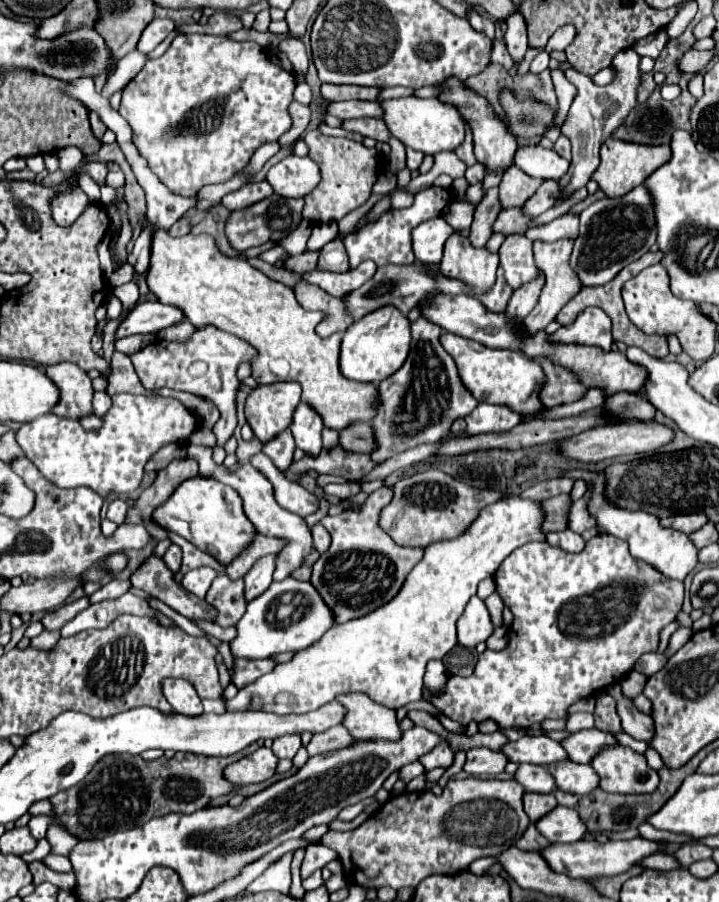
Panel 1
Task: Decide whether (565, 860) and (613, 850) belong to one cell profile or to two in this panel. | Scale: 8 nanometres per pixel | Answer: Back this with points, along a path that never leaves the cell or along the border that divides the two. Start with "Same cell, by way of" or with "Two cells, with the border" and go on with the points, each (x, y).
Same cell, by way of (589, 852)

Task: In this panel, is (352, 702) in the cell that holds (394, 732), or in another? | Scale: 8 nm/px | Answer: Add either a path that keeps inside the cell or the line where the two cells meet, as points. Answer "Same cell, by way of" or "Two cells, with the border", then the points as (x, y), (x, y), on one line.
Same cell, by way of (376, 711)

